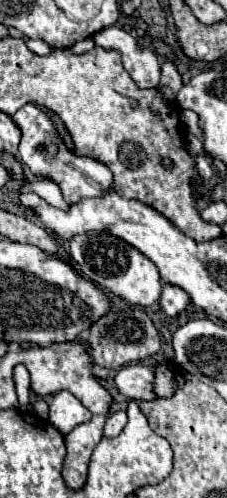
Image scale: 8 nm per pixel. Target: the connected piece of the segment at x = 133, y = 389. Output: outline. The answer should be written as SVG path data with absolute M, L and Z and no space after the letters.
M129 364L123 366L115 378L115 388L127 396L137 400L153 400L153 382L155 382L155 368L145 364Z

